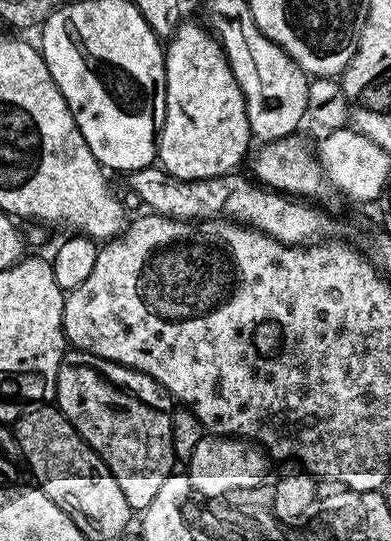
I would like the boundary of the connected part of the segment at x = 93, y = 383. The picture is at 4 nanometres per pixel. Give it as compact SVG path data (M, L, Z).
M66 351L57 375L56 407L75 426L91 450L111 470L130 509L144 510L155 502L163 482L174 475L171 400L147 374L99 358L90 352Z

